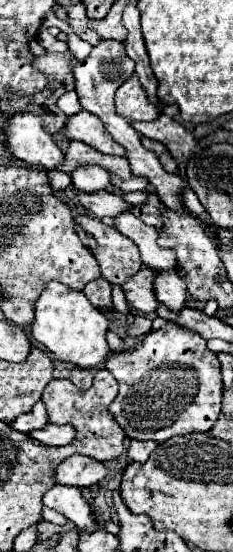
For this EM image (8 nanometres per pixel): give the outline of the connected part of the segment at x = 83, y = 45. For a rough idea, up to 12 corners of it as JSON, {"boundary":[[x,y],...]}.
{"boundary":[[69,32],[69,50],[77,60],[87,58],[89,42]]}

